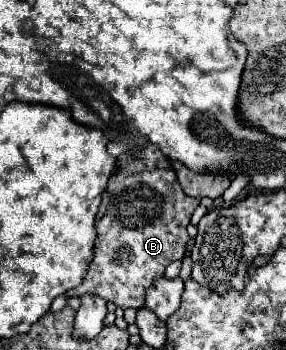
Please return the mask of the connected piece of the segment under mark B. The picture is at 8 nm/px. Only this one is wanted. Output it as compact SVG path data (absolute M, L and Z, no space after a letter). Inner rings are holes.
M145 146L139 156L121 156L121 172L109 180L97 212L97 240L93 262L79 288L67 296L97 294L119 308L143 308L145 290L173 260L185 256L189 242L187 226L199 200L189 198L171 168L169 158L157 146Z

